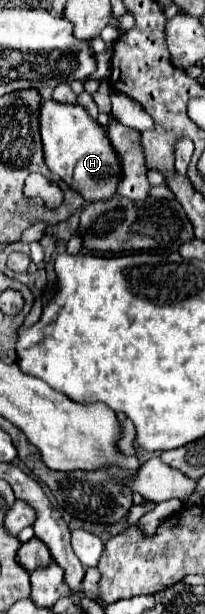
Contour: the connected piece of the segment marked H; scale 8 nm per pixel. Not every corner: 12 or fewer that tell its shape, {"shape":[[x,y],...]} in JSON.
{"shape":[[43,100],[45,164],[89,202],[121,180],[83,106]]}

